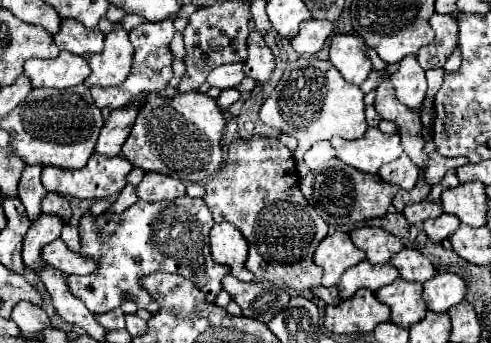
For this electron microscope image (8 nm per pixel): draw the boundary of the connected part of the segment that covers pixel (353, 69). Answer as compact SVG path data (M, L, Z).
M336 34L330 40L330 62L346 82L360 86L372 72L372 62L366 56L366 44L358 34Z

